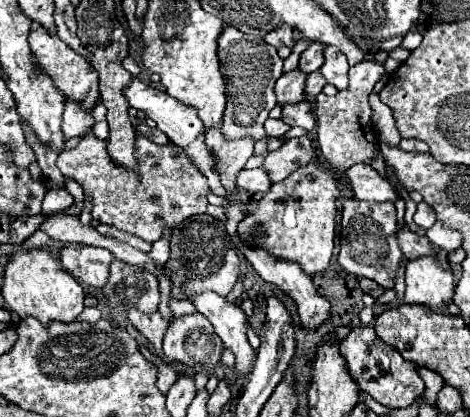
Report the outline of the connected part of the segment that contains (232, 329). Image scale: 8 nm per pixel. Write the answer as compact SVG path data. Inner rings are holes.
M200 293L190 301L214 325L214 329L216 329L218 337L222 339L224 347L232 349L232 353L236 355L236 371L238 371L238 375L248 377L250 371L252 371L252 363L254 363L254 349L246 339L246 315L244 315L244 311L236 303L228 303L226 297L218 297L216 293Z

